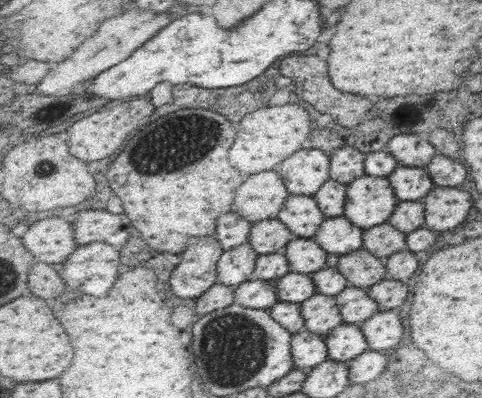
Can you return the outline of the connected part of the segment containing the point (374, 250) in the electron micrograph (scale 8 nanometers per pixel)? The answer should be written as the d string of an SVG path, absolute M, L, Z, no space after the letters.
M380 225L364 231L364 247L375 257L388 257L396 251L406 251L404 233L394 229L392 225Z

